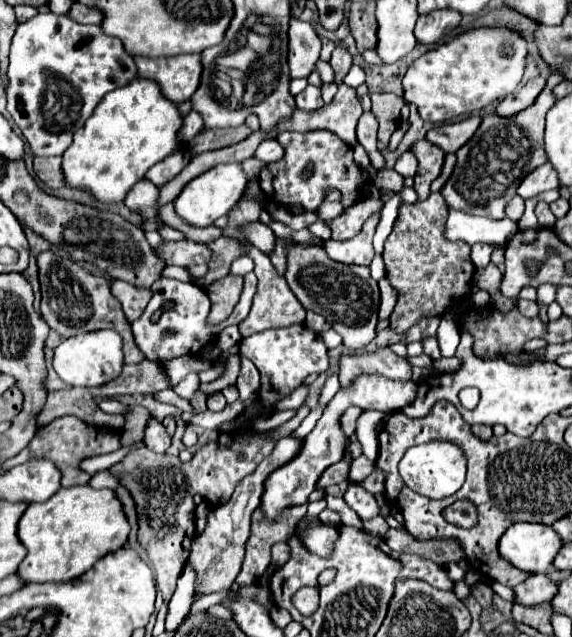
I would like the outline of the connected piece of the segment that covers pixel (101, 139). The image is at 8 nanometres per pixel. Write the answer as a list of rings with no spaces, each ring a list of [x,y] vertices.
[[[135,76],[127,86],[107,94],[83,128],[75,132],[73,144],[63,154],[65,180],[75,188],[89,188],[101,202],[121,202],[151,166],[183,148],[177,138],[181,126],[181,112],[161,94],[159,84]]]

